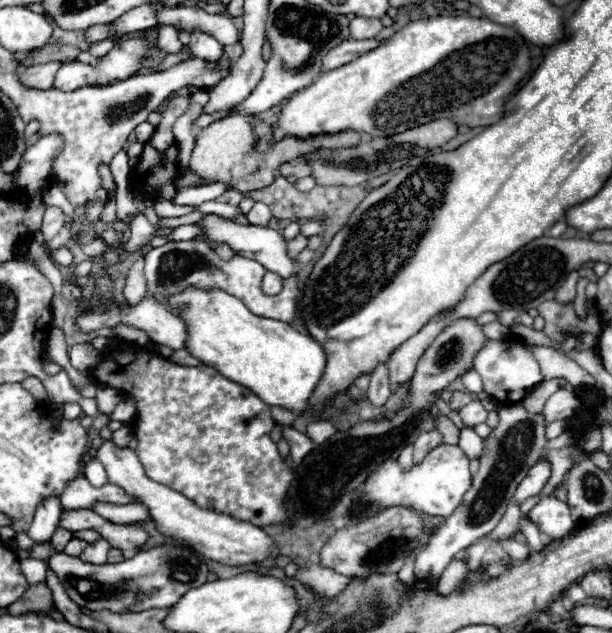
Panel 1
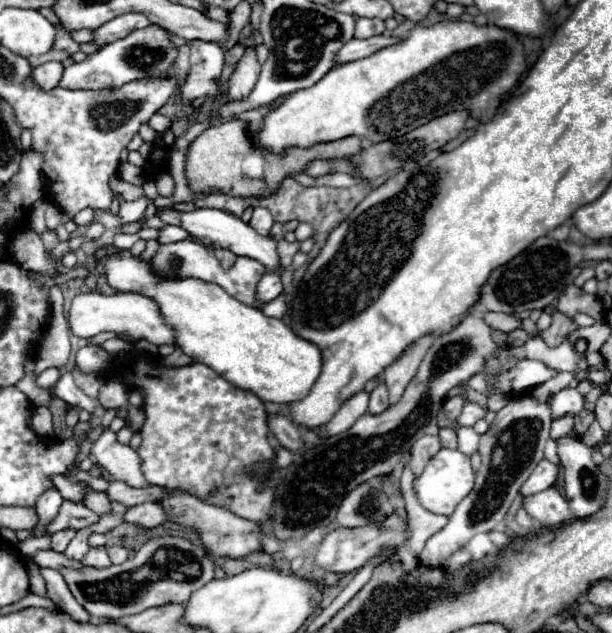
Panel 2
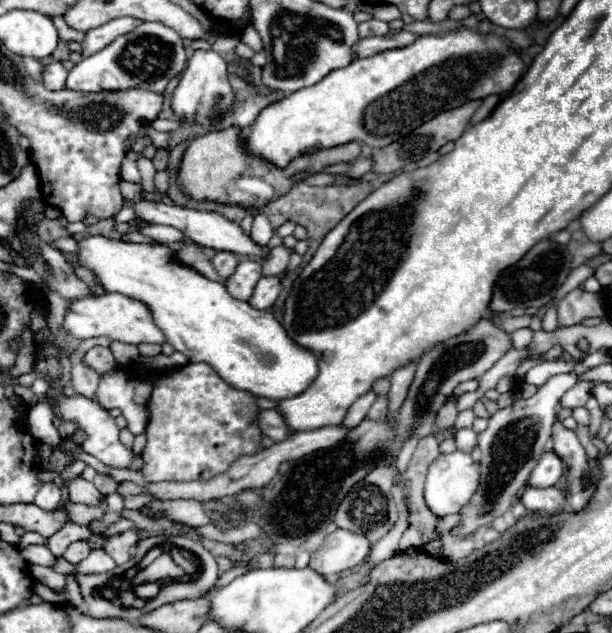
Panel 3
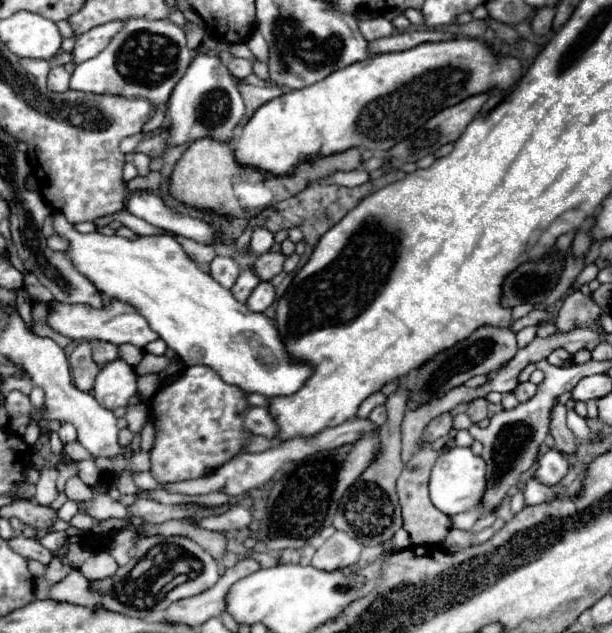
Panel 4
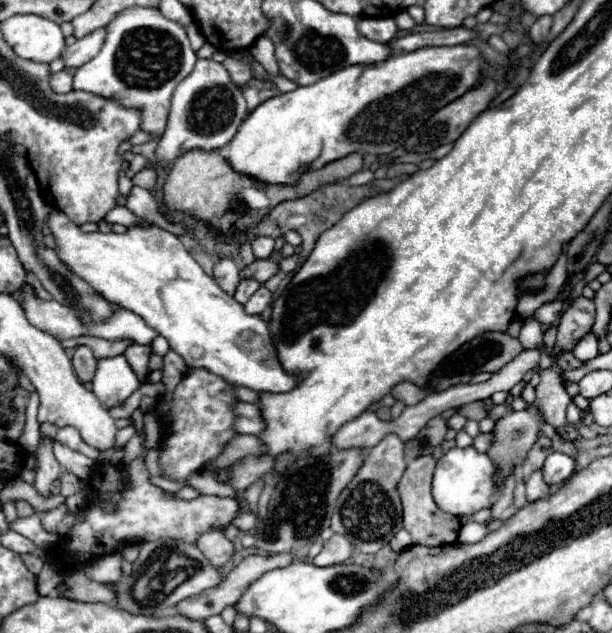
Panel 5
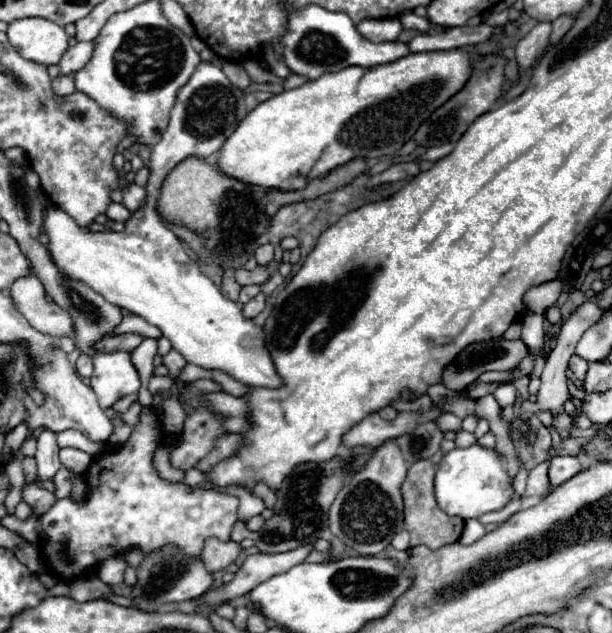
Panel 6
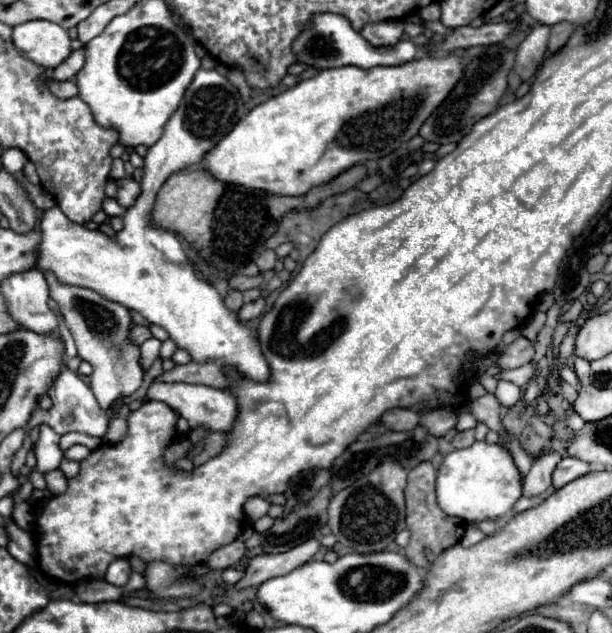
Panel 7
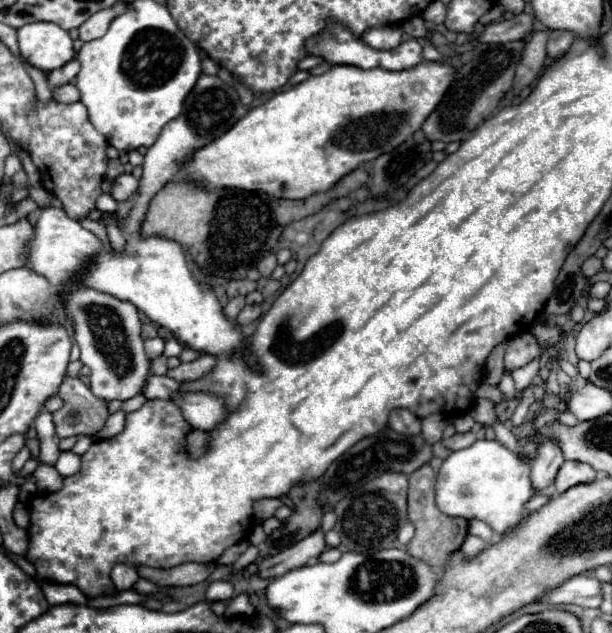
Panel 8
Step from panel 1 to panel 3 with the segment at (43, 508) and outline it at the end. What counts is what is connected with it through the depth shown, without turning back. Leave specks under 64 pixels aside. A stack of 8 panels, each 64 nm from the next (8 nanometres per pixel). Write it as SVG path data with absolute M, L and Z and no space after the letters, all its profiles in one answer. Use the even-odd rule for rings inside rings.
M46 482L38 490L34 504L40 506L40 508L44 508L44 510L56 510L58 500L60 500L60 488L54 482Z

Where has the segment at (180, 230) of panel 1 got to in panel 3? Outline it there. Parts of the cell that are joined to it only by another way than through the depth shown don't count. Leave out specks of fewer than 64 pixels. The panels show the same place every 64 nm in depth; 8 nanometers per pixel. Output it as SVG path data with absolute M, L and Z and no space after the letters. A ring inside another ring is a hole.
M132 220L130 224L138 224L138 232L152 238L152 240L158 240L158 242L166 242L166 244L176 244L178 240L184 238L184 234L172 226L156 226L156 224L144 224L142 220Z

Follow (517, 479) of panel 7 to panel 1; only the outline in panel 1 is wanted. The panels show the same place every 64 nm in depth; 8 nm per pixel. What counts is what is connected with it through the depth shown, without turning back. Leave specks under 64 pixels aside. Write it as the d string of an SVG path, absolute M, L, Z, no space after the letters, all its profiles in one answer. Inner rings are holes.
M438 446L434 448L418 466L412 466L410 472L402 472L396 460L386 460L376 474L372 474L356 492L354 498L362 498L370 506L390 508L390 506L408 506L432 516L450 516L460 504L466 490L472 486L470 460L458 446Z

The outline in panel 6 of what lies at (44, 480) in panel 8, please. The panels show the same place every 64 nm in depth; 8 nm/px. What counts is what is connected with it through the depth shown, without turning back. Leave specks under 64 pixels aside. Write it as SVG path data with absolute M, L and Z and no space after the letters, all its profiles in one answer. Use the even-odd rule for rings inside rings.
M60 468L58 472L56 472L56 476L52 478L52 482L54 482L54 488L56 488L56 498L66 498L68 494L70 494L70 490L72 490L72 472L70 470L66 470L66 468Z

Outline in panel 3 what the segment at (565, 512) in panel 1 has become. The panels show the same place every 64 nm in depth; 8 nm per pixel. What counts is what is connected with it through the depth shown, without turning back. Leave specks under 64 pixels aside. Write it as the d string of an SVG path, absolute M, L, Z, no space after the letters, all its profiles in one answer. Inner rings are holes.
M526 488L520 500L526 510L540 514L554 514L566 506L566 496L558 488Z

